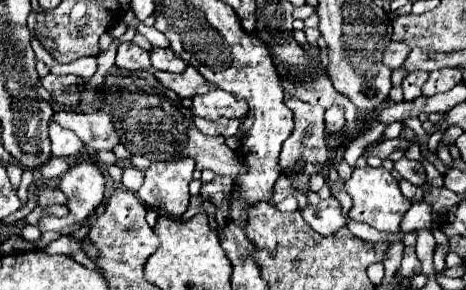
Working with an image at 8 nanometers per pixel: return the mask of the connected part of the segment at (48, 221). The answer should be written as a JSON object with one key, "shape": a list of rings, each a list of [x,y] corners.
{"shape":[[[85,159],[73,165],[61,177],[59,189],[69,198],[67,199],[69,215],[58,219],[44,216],[37,224],[40,230],[61,231],[69,225],[83,221],[103,201],[105,175],[97,163],[93,163],[91,159]]]}

